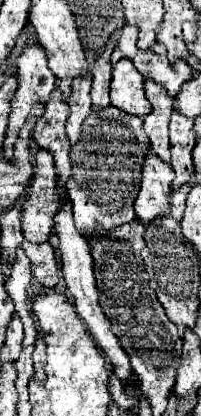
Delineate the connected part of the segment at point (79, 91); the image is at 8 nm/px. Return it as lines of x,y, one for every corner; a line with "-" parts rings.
87,74
83,78
77,76
73,80
73,94
69,98
71,114
69,114
69,120
67,120
67,136
69,136
71,144
77,142
79,134
81,134
81,124
87,118
87,114
91,112
89,90
91,90
91,74

